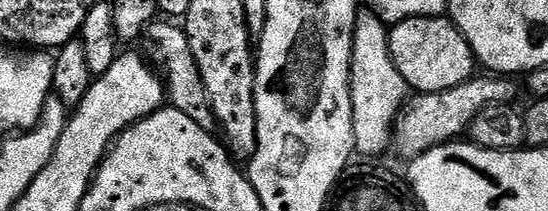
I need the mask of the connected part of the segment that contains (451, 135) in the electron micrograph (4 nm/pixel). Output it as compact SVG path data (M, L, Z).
M475 75L470 80L460 83L460 87L452 87L448 91L436 91L435 93L420 93L411 96L403 105L397 121L394 123L392 134L393 144L398 145L400 152L406 159L419 157L429 149L437 145L453 142L467 132L470 124L489 105L511 104L517 95L518 89L513 85L511 78L506 75Z

